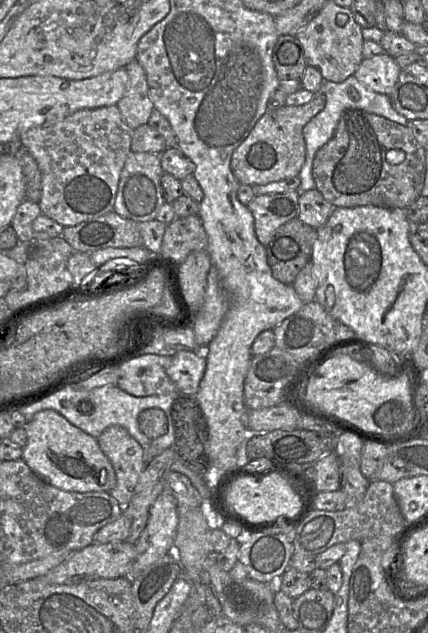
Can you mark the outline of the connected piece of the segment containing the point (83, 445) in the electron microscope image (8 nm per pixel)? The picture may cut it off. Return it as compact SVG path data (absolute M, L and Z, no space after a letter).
M53 409L34 414L23 426L27 443L22 459L46 483L70 492L109 492L116 484L114 468L96 438L85 433Z

